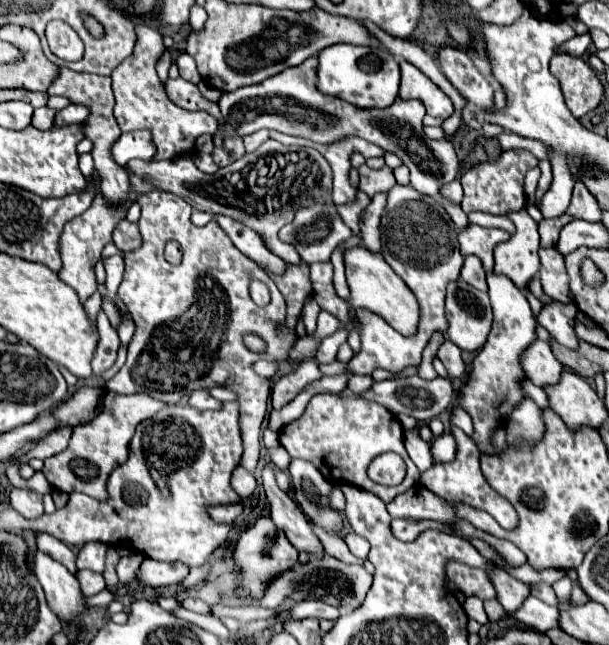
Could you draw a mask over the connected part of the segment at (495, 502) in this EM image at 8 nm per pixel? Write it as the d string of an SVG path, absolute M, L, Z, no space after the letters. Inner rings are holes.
M451 427L451 435L457 439L457 457L451 463L435 463L431 469L421 473L421 485L425 485L429 491L433 491L435 495L439 495L447 501L463 501L463 503L469 503L471 507L477 507L477 509L491 513L491 517L507 531L517 527L517 511L511 507L511 503L507 499L499 497L489 487L489 483L485 481L485 477L481 473L479 449L473 445L473 441L461 429Z

